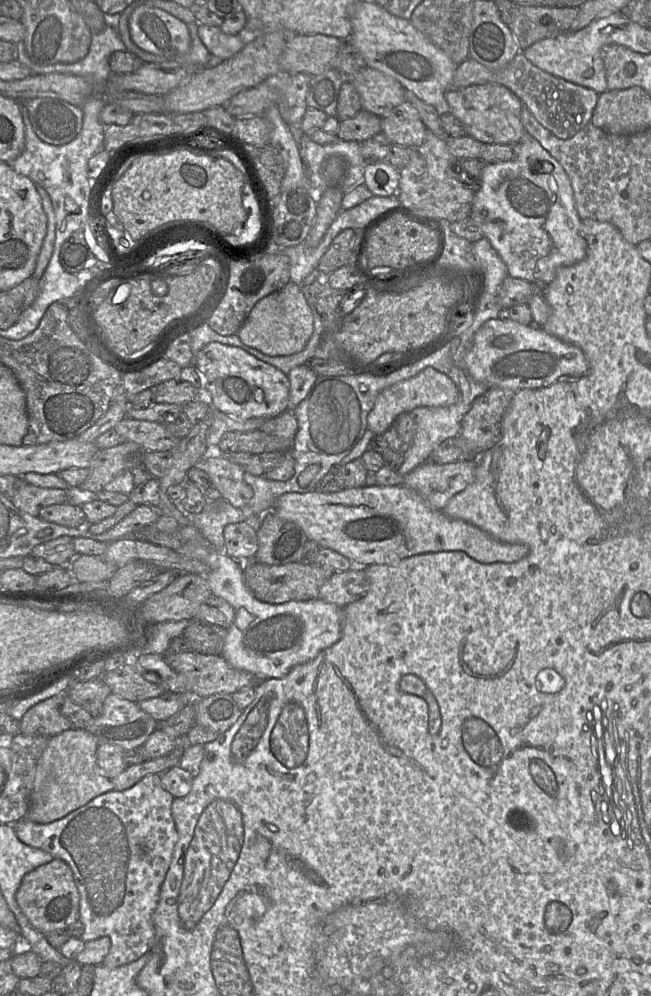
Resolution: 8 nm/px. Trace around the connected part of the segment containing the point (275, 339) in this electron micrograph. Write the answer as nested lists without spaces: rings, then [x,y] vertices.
[[[289,281],[284,287],[260,299],[252,308],[244,323],[236,333],[243,344],[259,350],[268,356],[287,356],[303,350],[312,336],[314,318],[301,287]]]

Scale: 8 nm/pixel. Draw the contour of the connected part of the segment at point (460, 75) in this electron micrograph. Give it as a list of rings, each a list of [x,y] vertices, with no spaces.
[[[519,52],[502,70],[491,70],[476,60],[467,58],[457,66],[449,90],[472,85],[498,83],[507,87],[526,106],[536,120],[560,139],[568,139],[590,123],[599,94],[592,89],[558,78],[533,65]]]

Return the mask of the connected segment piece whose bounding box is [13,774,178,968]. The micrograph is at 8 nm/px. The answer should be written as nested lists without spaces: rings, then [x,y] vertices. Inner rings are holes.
[[[149,774],[131,788],[101,794],[56,821],[41,824],[23,818],[13,824],[22,843],[50,853],[71,868],[80,895],[79,920],[84,926],[80,938],[85,943],[104,936],[111,940],[103,966],[116,968],[134,962],[146,955],[154,944],[153,914],[178,841],[172,816],[173,799],[174,796],[163,787],[161,774]]]

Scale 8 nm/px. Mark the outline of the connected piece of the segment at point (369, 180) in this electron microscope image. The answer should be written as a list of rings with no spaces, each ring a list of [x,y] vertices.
[[[387,161],[368,163],[364,169],[363,183],[374,196],[391,196],[397,193],[400,171]]]

